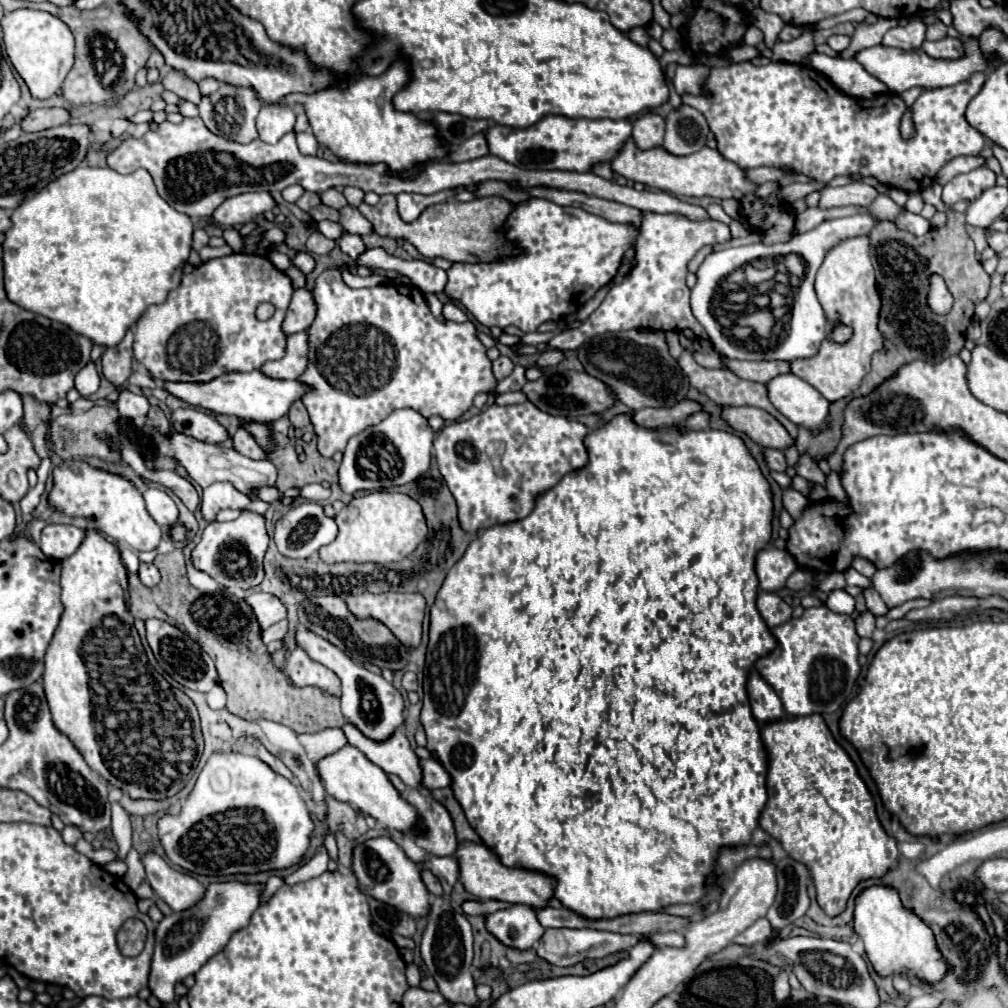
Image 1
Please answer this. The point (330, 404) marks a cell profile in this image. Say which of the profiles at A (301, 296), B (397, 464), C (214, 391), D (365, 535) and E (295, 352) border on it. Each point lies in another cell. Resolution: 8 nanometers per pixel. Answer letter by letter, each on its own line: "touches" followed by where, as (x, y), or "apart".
A: touches (315, 309)
B: touches (385, 418)
C: touches (303, 384)
D: apart
E: touches (307, 356)

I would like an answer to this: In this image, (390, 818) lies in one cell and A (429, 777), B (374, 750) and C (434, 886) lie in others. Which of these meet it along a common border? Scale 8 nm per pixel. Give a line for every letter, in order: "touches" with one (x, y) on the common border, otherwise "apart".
A: apart
B: touches (368, 758)
C: apart

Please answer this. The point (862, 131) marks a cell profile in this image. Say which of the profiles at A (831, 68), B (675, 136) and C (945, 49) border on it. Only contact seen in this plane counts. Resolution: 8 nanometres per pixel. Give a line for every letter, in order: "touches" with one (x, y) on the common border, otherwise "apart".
A: touches (840, 88)
B: touches (701, 112)
C: apart

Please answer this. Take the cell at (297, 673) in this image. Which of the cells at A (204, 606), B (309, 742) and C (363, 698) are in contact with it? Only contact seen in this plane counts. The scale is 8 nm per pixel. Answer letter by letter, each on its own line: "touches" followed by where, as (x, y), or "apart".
A: touches (306, 687)
B: apart
C: touches (324, 665)

